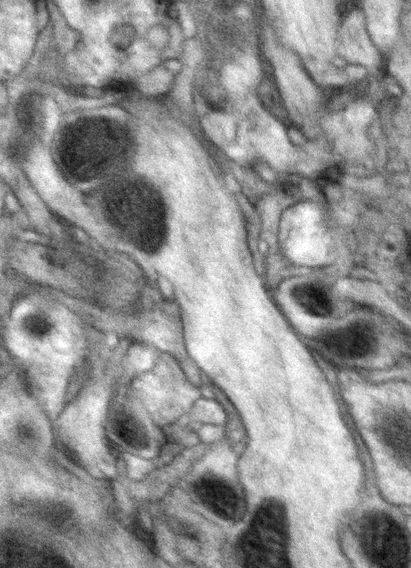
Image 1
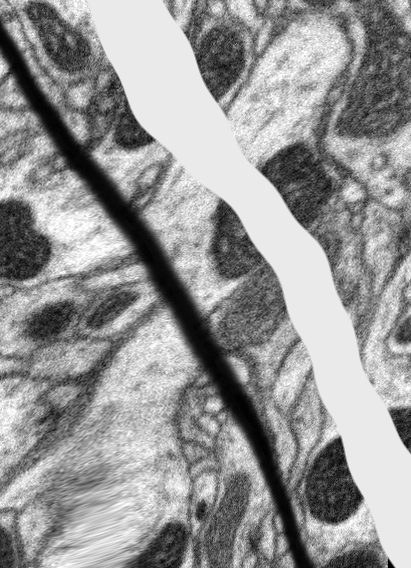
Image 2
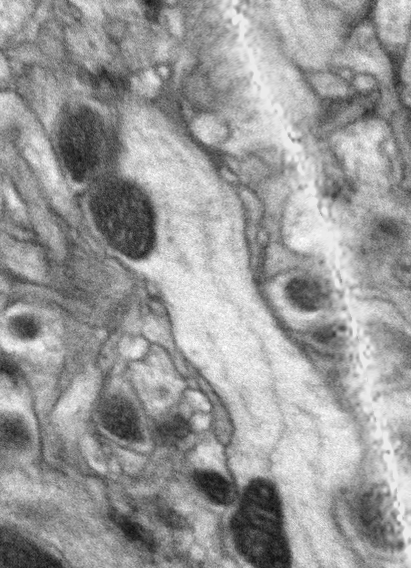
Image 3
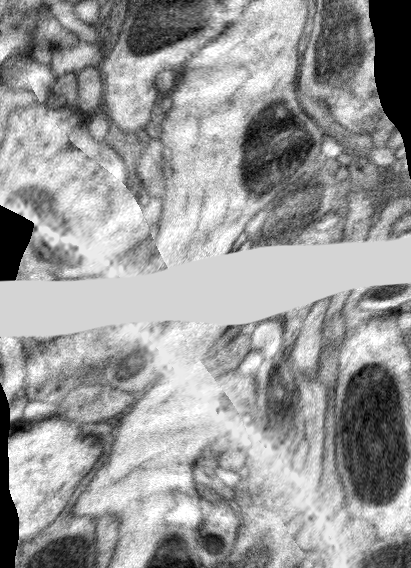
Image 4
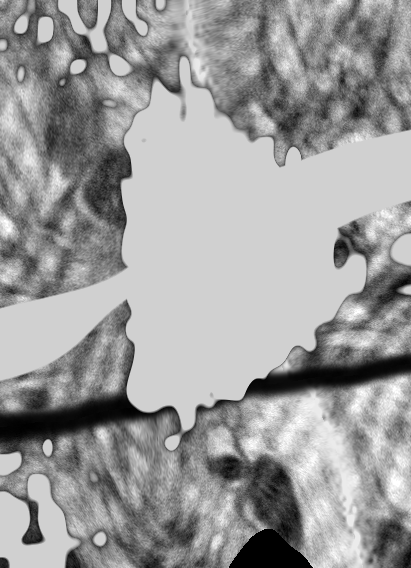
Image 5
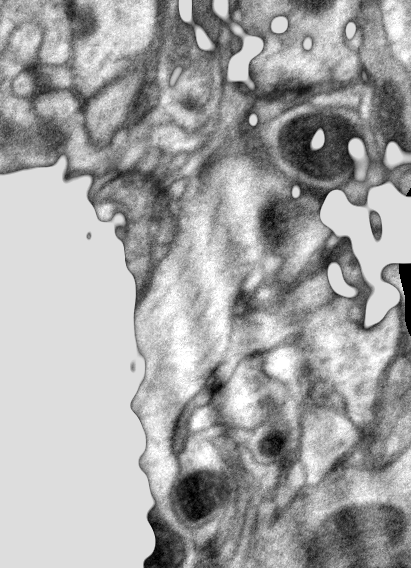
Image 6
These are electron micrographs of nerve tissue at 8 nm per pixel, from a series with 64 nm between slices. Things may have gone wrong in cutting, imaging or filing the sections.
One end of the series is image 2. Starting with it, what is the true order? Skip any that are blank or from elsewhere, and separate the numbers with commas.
2, 4, 5, 3, 1, 6

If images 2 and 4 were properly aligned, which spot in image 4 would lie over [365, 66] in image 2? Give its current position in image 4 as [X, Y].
[321, 24]

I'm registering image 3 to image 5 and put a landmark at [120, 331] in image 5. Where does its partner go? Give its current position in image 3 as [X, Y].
[105, 301]

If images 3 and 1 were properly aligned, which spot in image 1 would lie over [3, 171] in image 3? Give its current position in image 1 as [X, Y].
[2, 180]

